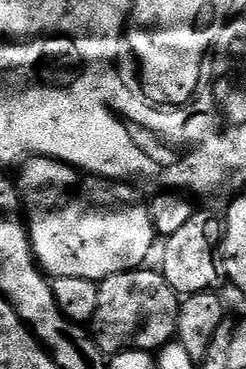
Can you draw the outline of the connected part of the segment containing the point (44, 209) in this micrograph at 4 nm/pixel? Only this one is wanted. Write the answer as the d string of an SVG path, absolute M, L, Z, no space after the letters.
M29 157L23 162L24 174L18 177L18 192L23 208L26 210L26 224L28 226L28 238L32 244L32 250L36 256L36 262L49 278L65 277L66 279L90 279L94 282L102 282L110 275L119 273L129 273L132 269L139 269L145 264L144 261L152 253L152 244L158 241L156 228L150 223L147 204L142 200L136 201L136 193L131 184L117 183L111 179L103 177L93 177L91 175L82 175L81 170L72 168L64 161L56 161L52 157Z

